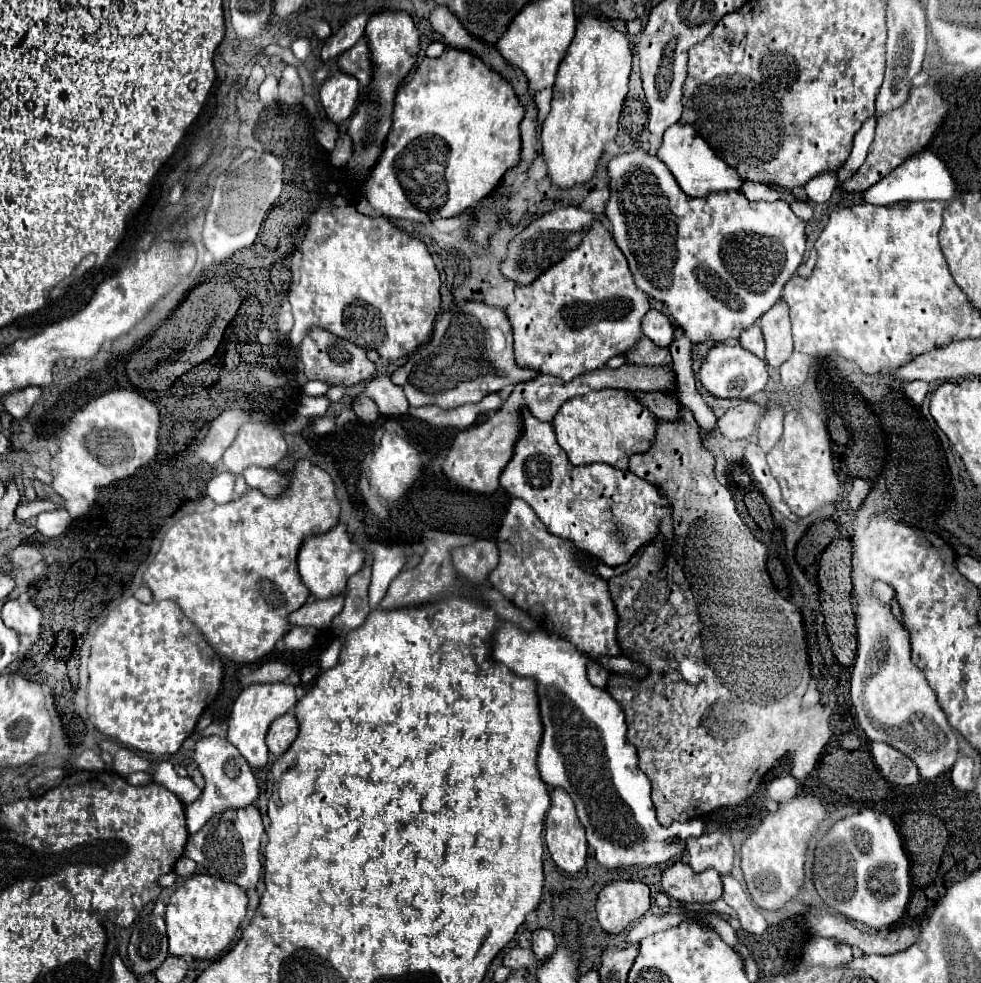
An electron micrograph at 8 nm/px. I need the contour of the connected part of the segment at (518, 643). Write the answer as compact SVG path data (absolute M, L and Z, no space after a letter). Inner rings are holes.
M504 621L504 623L500 623L500 629L498 629L496 637L494 637L494 651L492 651L492 655L494 655L496 661L506 663L516 675L536 679L536 683L538 683L538 697L540 697L540 715L542 715L542 723L544 723L544 737L542 737L540 751L538 751L540 775L542 775L544 783L548 783L548 785L558 785L558 787L562 787L562 789L572 797L572 801L574 801L574 805L576 805L578 819L580 819L580 823L582 823L584 829L586 829L588 847L592 847L594 857L596 857L596 861L598 861L602 867L612 869L612 871L624 871L624 869L630 869L630 867L652 867L652 865L668 863L672 857L676 857L676 855L680 855L680 853L684 851L688 837L700 837L700 835L702 835L704 823L702 823L700 819L692 819L692 821L686 821L686 823L674 821L670 827L664 827L664 825L658 821L658 817L656 817L656 807L654 807L652 797L650 797L650 779L640 771L640 767L638 767L638 751L636 751L636 747L630 745L628 739L626 739L626 723L624 723L622 707L610 697L610 693L608 693L606 689L598 689L598 687L594 687L594 685L588 681L588 677L586 677L586 663L588 663L588 659L584 657L584 653L574 651L574 647L572 647L568 641L564 641L564 639L560 639L560 637L556 637L556 635L550 635L548 631L538 629L538 631L534 631L534 633L524 633L524 631L520 631L516 625Z

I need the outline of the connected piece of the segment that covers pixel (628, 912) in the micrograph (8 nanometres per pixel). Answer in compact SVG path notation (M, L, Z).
M614 881L606 885L596 901L598 923L610 935L618 935L640 919L650 907L650 889L636 881Z

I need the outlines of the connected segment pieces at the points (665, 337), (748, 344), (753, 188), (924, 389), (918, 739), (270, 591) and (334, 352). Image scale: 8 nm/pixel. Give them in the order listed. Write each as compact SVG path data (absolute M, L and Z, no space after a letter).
M650 309L642 321L642 333L658 347L668 347L674 339L674 323L662 311Z
M752 325L752 327L744 329L744 333L738 337L738 343L744 349L758 355L760 359L764 359L764 339L762 339L762 331L760 331L758 325Z
M744 181L740 191L746 195L748 201L776 201L778 195L776 191L766 189L766 185L762 183L752 183L752 181Z
M912 381L912 383L906 383L906 385L904 385L904 391L906 391L906 395L908 395L916 405L920 405L920 403L924 401L926 393L930 391L930 387L928 387L928 383L924 383L924 381Z
M868 591L864 595L860 593L856 595L856 627L858 627L858 651L856 651L856 661L852 669L852 681L850 681L850 699L856 709L856 719L864 729L864 733L868 725L870 741L884 741L888 745L894 745L896 749L906 753L912 761L916 761L922 773L922 779L932 781L942 771L948 771L958 759L958 739L952 727L948 725L948 719L940 709L936 695L930 689L926 677L910 661L910 641L908 641L906 629L888 609L884 609L882 603L874 601L874 597Z
M298 459L288 481L290 485L278 497L266 497L260 489L248 489L242 497L224 505L217 505L209 497L183 503L170 519L166 519L168 525L162 547L154 555L154 561L147 563L143 574L144 583L154 593L154 601L170 599L178 603L186 617L202 631L206 641L220 655L236 663L258 661L290 631L286 617L300 609L310 595L298 577L298 551L308 537L328 533L340 519L332 477L312 465L310 459Z
M312 329L308 337L302 339L300 369L308 379L318 379L328 385L340 385L340 387L354 387L366 383L376 373L376 365L366 357L366 351L362 347L356 347L346 339L334 337L330 331L324 329Z

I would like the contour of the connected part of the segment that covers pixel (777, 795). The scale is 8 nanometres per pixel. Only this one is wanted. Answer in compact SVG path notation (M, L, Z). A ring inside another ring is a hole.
M786 775L786 777L778 777L774 779L770 785L768 785L768 795L770 799L774 799L776 803L782 803L782 801L788 801L790 797L796 795L796 779L792 775Z

